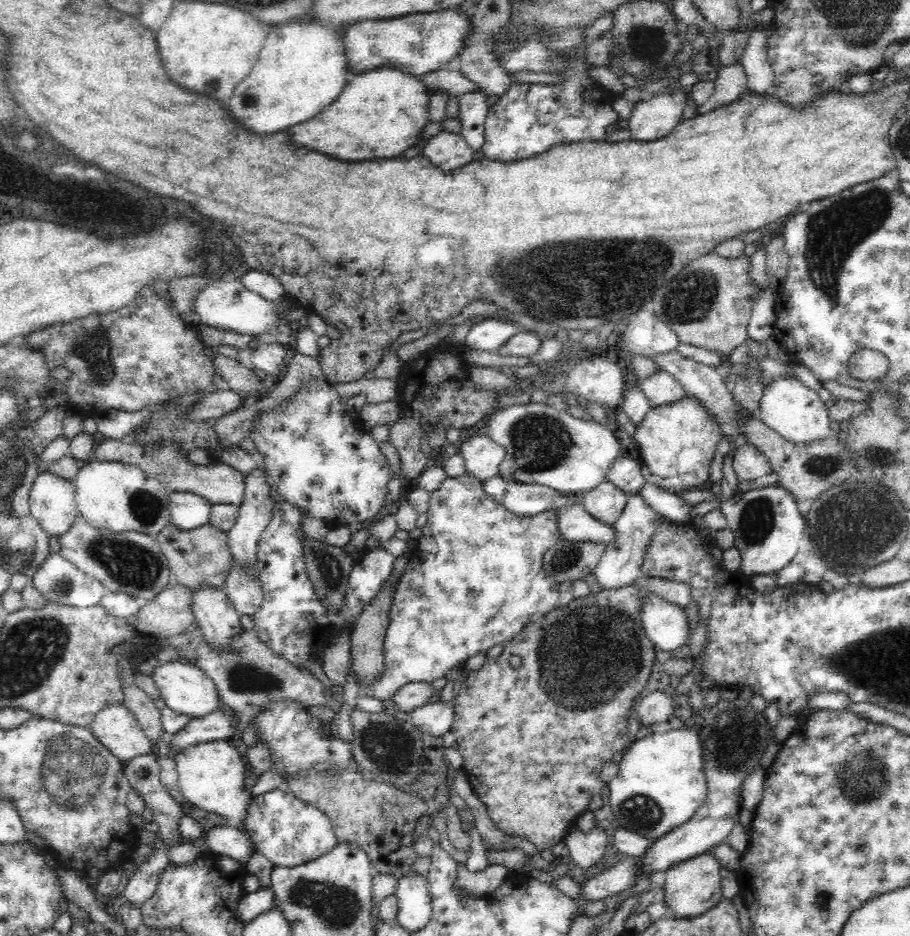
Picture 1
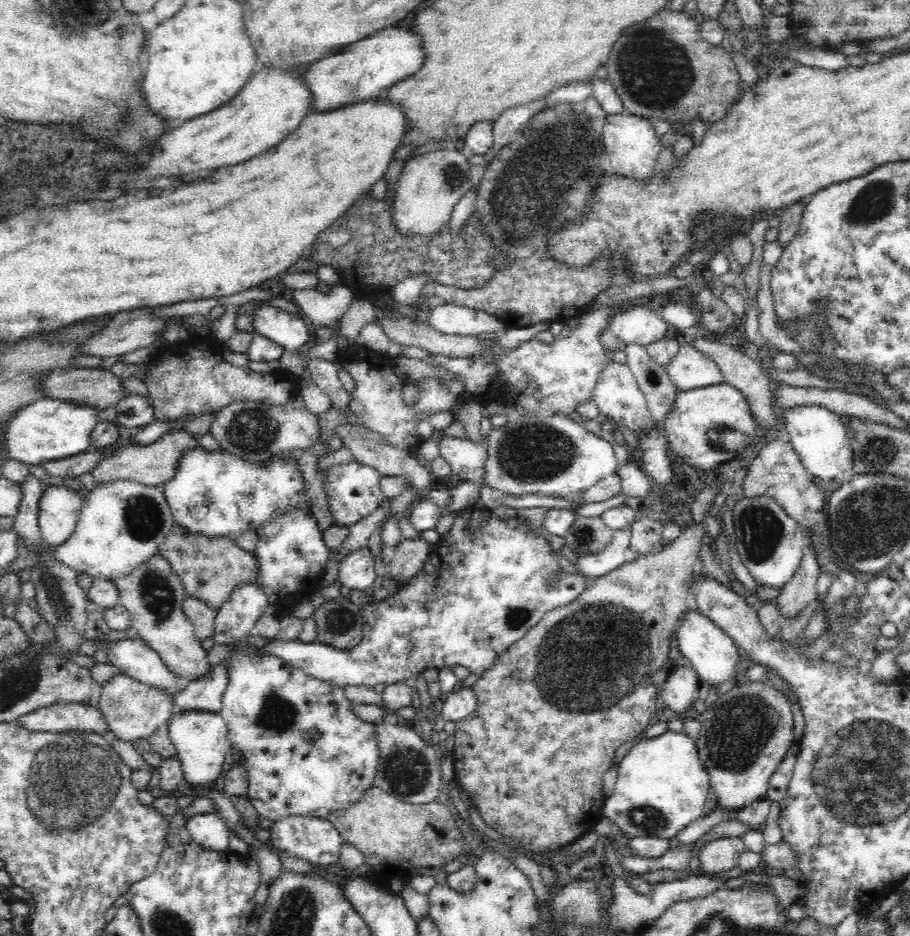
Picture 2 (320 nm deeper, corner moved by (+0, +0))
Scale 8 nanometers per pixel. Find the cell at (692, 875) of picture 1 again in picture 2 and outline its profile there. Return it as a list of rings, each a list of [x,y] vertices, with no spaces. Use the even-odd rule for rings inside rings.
[[[722,837],[711,840],[699,852],[702,872],[718,873],[738,866],[739,856],[745,850],[742,837]]]

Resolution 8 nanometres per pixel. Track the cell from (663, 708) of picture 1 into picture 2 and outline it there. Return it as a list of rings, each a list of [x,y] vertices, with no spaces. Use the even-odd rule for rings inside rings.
[[[693,665],[672,668],[661,690],[665,708],[672,712],[684,712],[693,708],[698,699],[701,679]]]

